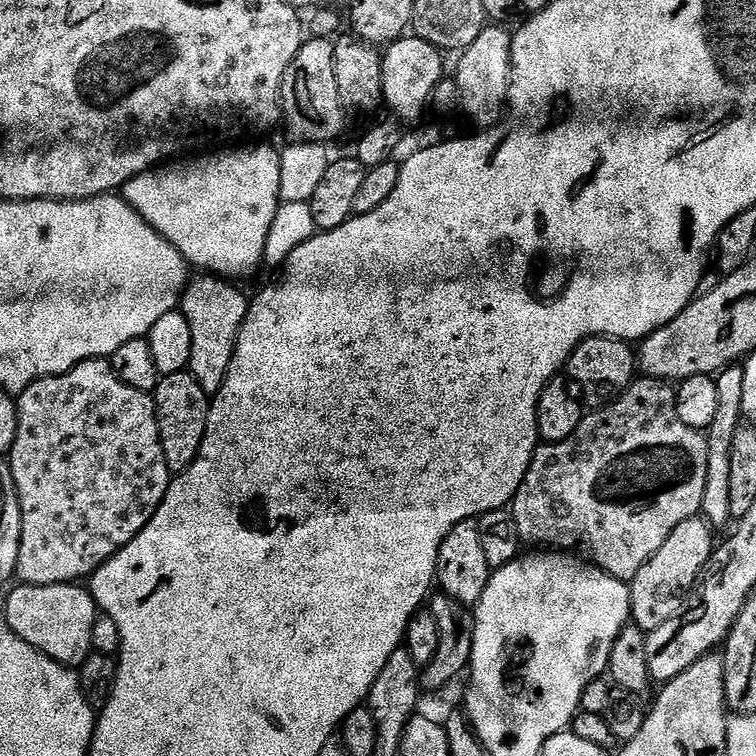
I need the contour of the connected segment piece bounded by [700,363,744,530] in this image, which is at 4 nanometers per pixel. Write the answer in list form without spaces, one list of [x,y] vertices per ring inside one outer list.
[[[739,363],[729,364],[715,377],[718,386],[718,411],[714,414],[714,422],[706,429],[708,453],[706,454],[706,490],[702,494],[700,507],[703,519],[713,529],[727,529],[732,515],[730,514],[730,450],[734,450],[734,434],[742,427],[744,411],[742,410],[742,389],[744,385],[744,369]]]

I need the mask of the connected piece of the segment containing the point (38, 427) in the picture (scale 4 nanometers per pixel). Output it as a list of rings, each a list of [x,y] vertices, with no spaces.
[[[107,359],[83,360],[66,374],[36,380],[26,391],[19,393],[16,400],[16,417],[18,430],[10,453],[12,477],[20,503],[20,545],[15,579],[20,584],[38,586],[83,581],[83,576],[84,579],[91,577],[92,573],[97,572],[111,556],[118,554],[118,550],[129,544],[144,529],[146,522],[150,522],[150,518],[154,518],[154,510],[158,510],[168,485],[172,483],[173,473],[168,471],[166,458],[162,454],[155,399],[149,393],[134,390],[134,386],[126,386],[126,382],[122,382],[114,374],[112,365]]]

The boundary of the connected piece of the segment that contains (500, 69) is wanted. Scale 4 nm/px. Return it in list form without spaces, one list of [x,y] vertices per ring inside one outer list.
[[[500,26],[485,27],[482,34],[478,34],[477,40],[469,48],[459,53],[454,79],[458,90],[458,108],[464,111],[480,130],[487,130],[501,119],[502,109],[508,99],[508,79],[512,73],[512,32],[503,32]]]

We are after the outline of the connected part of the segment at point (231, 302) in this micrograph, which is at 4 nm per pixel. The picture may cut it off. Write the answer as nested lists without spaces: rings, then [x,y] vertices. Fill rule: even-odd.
[[[196,274],[188,281],[178,305],[184,313],[186,322],[190,322],[190,338],[192,339],[192,357],[187,371],[199,382],[208,397],[214,397],[222,386],[226,374],[230,370],[232,355],[238,342],[238,334],[242,330],[242,322],[248,313],[249,297],[243,296],[235,288],[233,281],[215,274]]]

